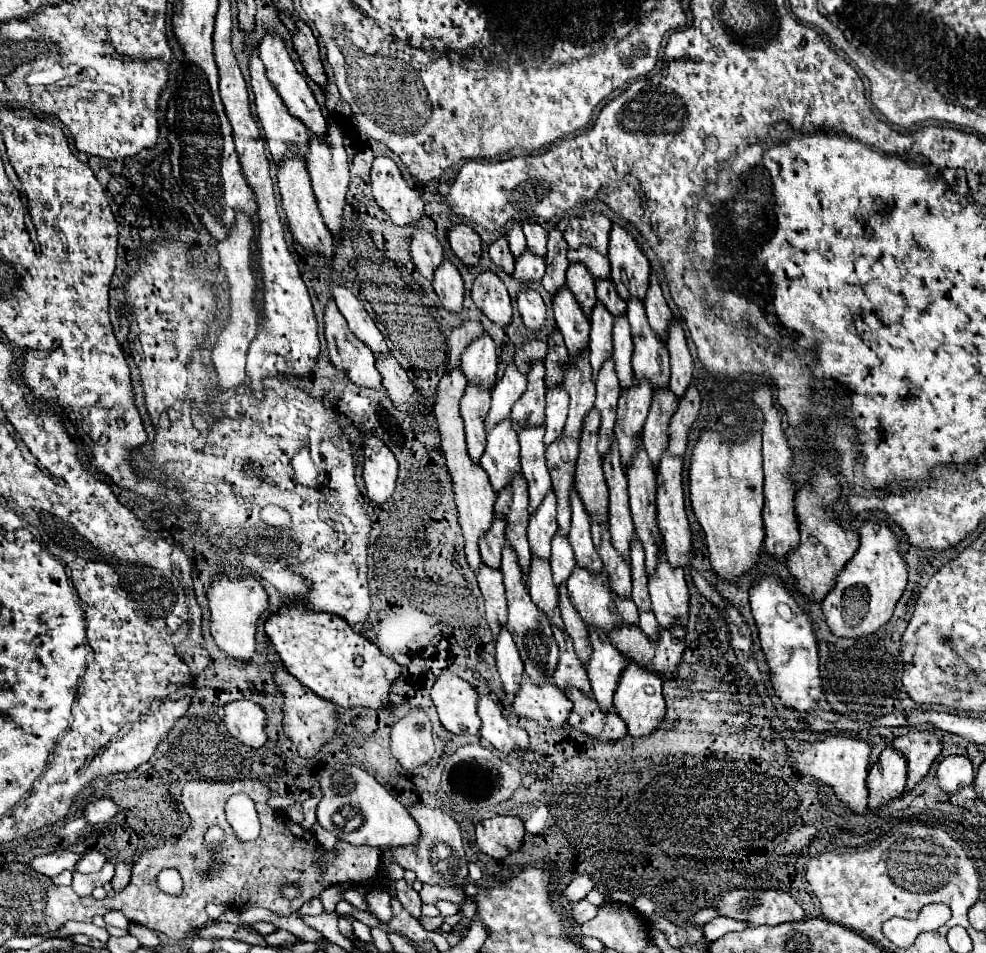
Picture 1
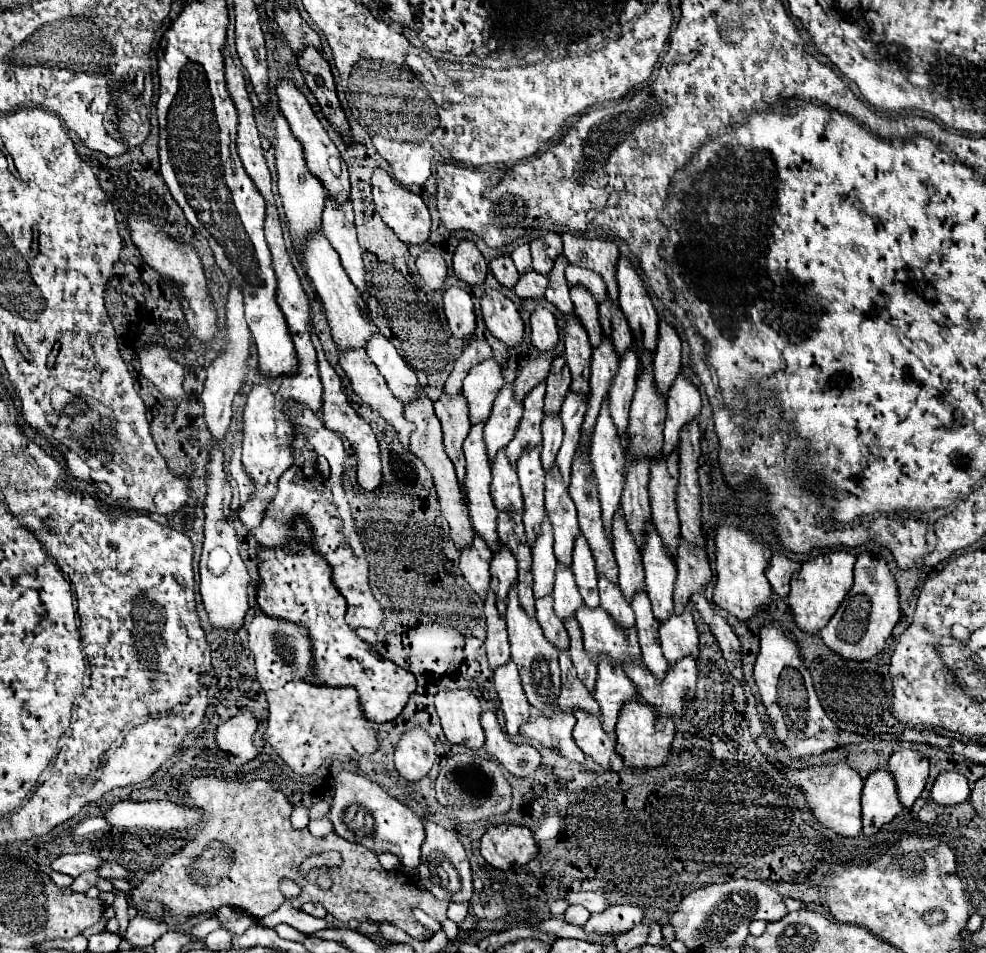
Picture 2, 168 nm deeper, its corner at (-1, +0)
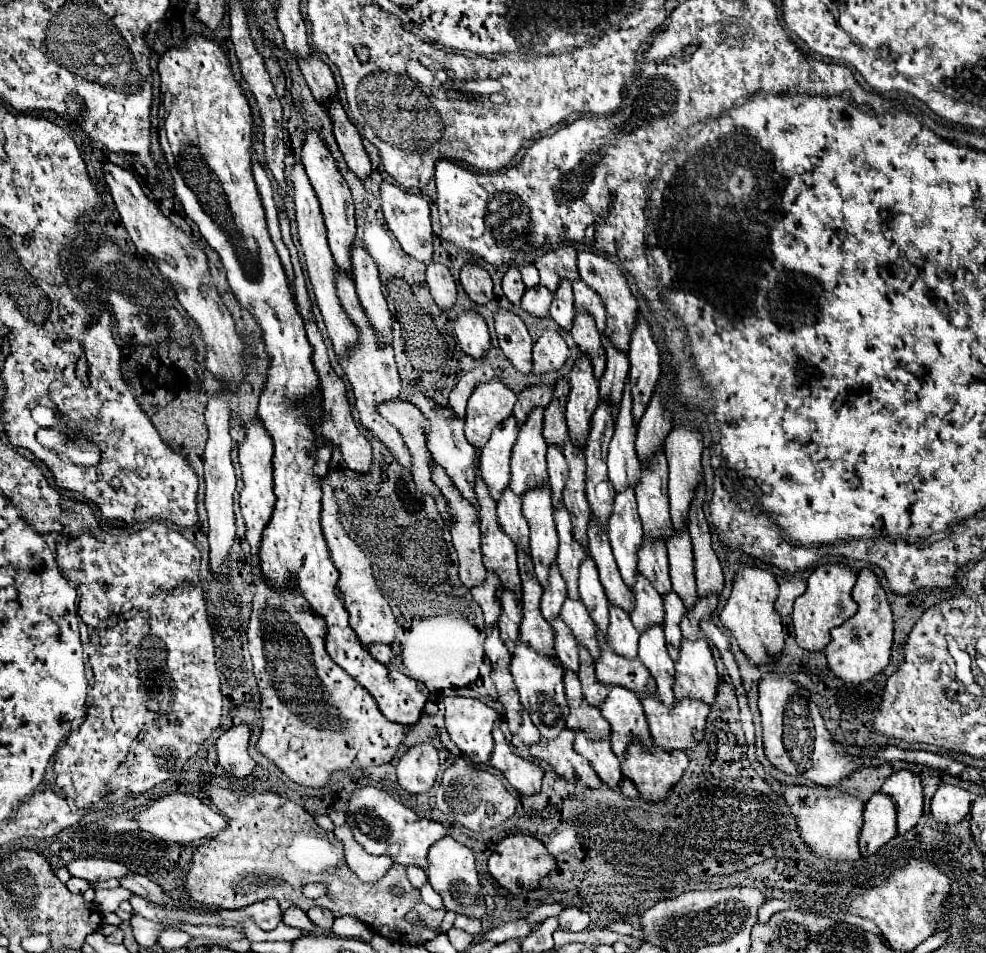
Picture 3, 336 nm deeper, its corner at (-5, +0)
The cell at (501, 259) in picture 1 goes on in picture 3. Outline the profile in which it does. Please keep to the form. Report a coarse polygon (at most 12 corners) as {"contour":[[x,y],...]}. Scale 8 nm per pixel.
{"contour":[[517,267],[505,273],[503,293],[519,307],[525,285]]}

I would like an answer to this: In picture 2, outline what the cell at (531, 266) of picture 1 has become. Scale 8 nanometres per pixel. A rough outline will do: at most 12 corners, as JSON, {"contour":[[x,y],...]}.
{"contour":[[529,269],[513,291],[525,299],[539,299],[547,277]]}

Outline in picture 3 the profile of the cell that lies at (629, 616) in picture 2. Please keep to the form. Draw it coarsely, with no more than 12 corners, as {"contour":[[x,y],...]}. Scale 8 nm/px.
{"contour":[[609,605],[609,647],[625,659],[637,659],[639,631],[629,615]]}

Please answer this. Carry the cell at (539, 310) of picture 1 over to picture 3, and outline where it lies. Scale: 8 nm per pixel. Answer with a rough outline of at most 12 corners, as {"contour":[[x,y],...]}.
{"contour":[[545,331],[533,347],[533,371],[543,375],[565,365],[561,335]]}

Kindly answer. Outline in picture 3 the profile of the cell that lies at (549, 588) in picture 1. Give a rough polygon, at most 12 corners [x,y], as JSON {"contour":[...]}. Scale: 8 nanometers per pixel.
{"contour":[[561,619],[555,629],[555,649],[565,669],[579,669],[579,649],[573,633]]}

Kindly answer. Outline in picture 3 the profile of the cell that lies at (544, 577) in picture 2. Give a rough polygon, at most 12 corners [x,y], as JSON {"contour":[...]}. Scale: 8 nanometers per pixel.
{"contour":[[553,563],[549,587],[541,597],[541,613],[549,623],[559,617],[565,581]]}

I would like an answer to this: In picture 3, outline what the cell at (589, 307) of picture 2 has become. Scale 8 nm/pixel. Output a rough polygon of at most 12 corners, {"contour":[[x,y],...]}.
{"contour":[[577,313],[571,335],[591,359],[595,377],[605,371],[605,349],[589,313]]}

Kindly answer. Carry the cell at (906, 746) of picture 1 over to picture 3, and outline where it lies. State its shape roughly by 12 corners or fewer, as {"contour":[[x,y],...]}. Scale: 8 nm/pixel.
{"contour":[[893,773],[881,787],[897,807],[903,835],[923,815],[921,777]]}

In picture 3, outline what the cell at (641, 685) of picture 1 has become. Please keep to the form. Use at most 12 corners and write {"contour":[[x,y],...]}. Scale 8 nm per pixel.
{"contour":[[633,743],[621,763],[645,801],[669,797],[689,759]]}

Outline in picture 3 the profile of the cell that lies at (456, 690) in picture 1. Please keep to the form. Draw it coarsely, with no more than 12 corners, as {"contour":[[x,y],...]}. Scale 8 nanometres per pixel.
{"contour":[[445,697],[451,741],[473,763],[493,753],[497,711],[471,697]]}

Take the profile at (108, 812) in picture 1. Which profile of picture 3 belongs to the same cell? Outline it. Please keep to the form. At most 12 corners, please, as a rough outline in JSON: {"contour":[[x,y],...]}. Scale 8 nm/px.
{"contour":[[189,793],[135,817],[163,841],[193,843],[225,829],[225,817]]}

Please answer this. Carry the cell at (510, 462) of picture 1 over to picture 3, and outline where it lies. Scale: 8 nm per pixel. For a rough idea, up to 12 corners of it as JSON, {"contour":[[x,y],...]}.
{"contour":[[505,489],[497,521],[517,547],[529,553],[529,527],[521,497]]}

